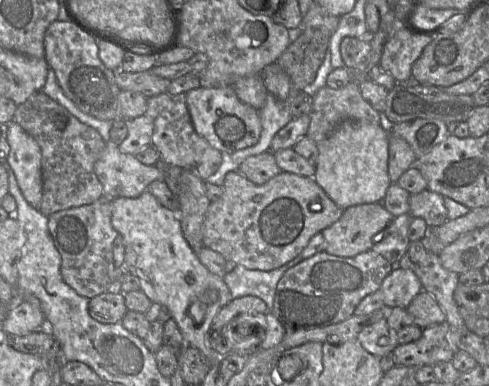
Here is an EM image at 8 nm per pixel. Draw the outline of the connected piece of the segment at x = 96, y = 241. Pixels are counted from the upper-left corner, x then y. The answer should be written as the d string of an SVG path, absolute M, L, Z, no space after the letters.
M102 196L97 201L75 208L61 210L48 217L48 230L61 255L61 275L67 285L89 299L107 292L115 280L113 244L118 232L111 224L112 200Z

